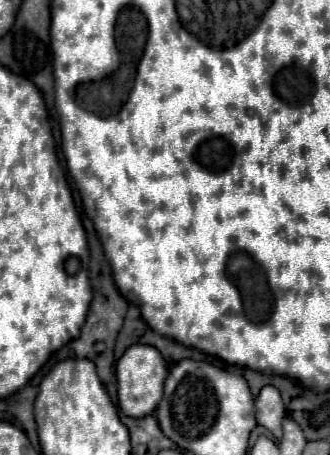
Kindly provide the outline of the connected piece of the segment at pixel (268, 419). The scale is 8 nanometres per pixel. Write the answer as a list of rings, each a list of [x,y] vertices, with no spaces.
[[[265,385],[261,393],[255,399],[255,413],[257,413],[257,423],[267,427],[277,439],[281,439],[281,421],[285,417],[285,405],[281,399],[281,393],[273,385]]]

